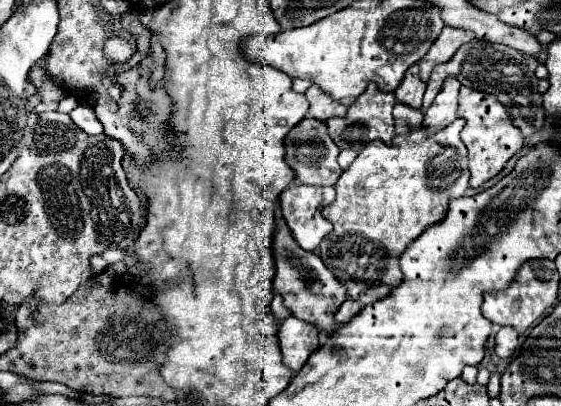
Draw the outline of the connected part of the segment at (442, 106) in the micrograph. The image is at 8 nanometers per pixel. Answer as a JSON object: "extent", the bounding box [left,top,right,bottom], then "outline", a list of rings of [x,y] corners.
{"extent":[423,76,461,132],"outline":[[[449,76],[443,82],[443,88],[435,96],[431,108],[425,112],[423,124],[429,132],[439,132],[441,128],[449,126],[457,118],[457,94],[459,94],[461,82],[453,76]]]}

